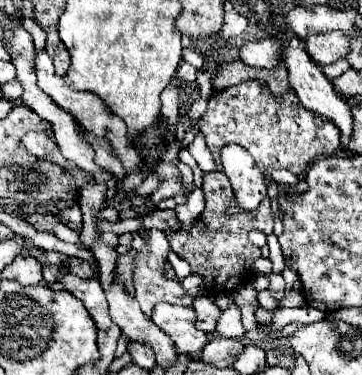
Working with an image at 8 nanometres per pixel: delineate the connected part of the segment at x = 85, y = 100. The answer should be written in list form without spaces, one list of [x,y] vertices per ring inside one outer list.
[[[47,51],[37,53],[35,67],[37,67],[37,85],[39,85],[43,91],[47,91],[47,95],[51,95],[53,101],[55,101],[59,107],[63,107],[65,111],[69,111],[69,113],[77,119],[77,123],[79,123],[81,127],[85,127],[87,133],[91,133],[93,137],[107,139],[107,141],[111,143],[113,151],[117,153],[117,157],[119,157],[119,161],[121,161],[121,165],[123,165],[123,169],[125,169],[127,175],[133,175],[135,171],[141,171],[141,169],[145,167],[145,165],[143,165],[143,159],[141,159],[141,155],[139,155],[139,151],[135,149],[135,145],[129,143],[127,127],[125,127],[123,119],[117,117],[115,113],[111,113],[111,109],[105,105],[105,101],[103,101],[97,93],[91,93],[91,91],[75,91],[73,87],[69,87],[69,85],[65,83],[65,79],[55,73],[53,61],[51,61],[51,57],[47,55]]]

